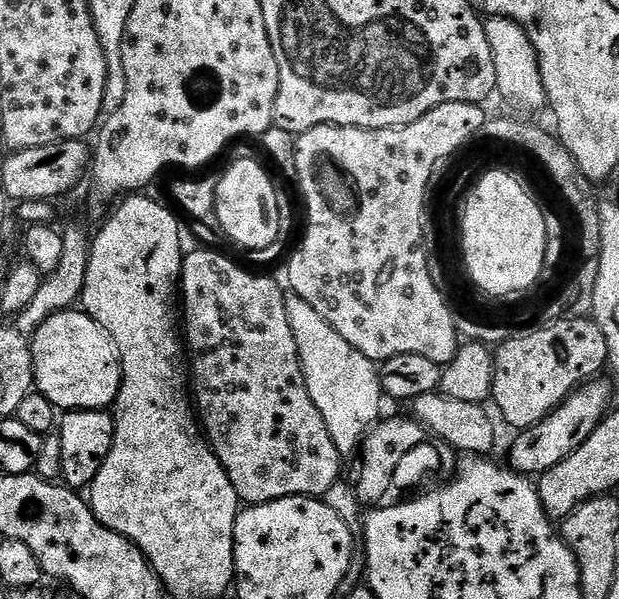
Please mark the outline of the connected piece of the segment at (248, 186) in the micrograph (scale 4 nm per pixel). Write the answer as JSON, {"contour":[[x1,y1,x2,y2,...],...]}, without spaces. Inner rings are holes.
{"contour":[[237,161,225,174,220,174,217,177,217,218,221,224,220,232,222,234,226,233,231,240,237,245,242,245,245,249,269,249,277,241,277,236,281,233,281,205,277,202,277,189,273,186,273,181,269,178,269,173,260,165,257,161]]}

